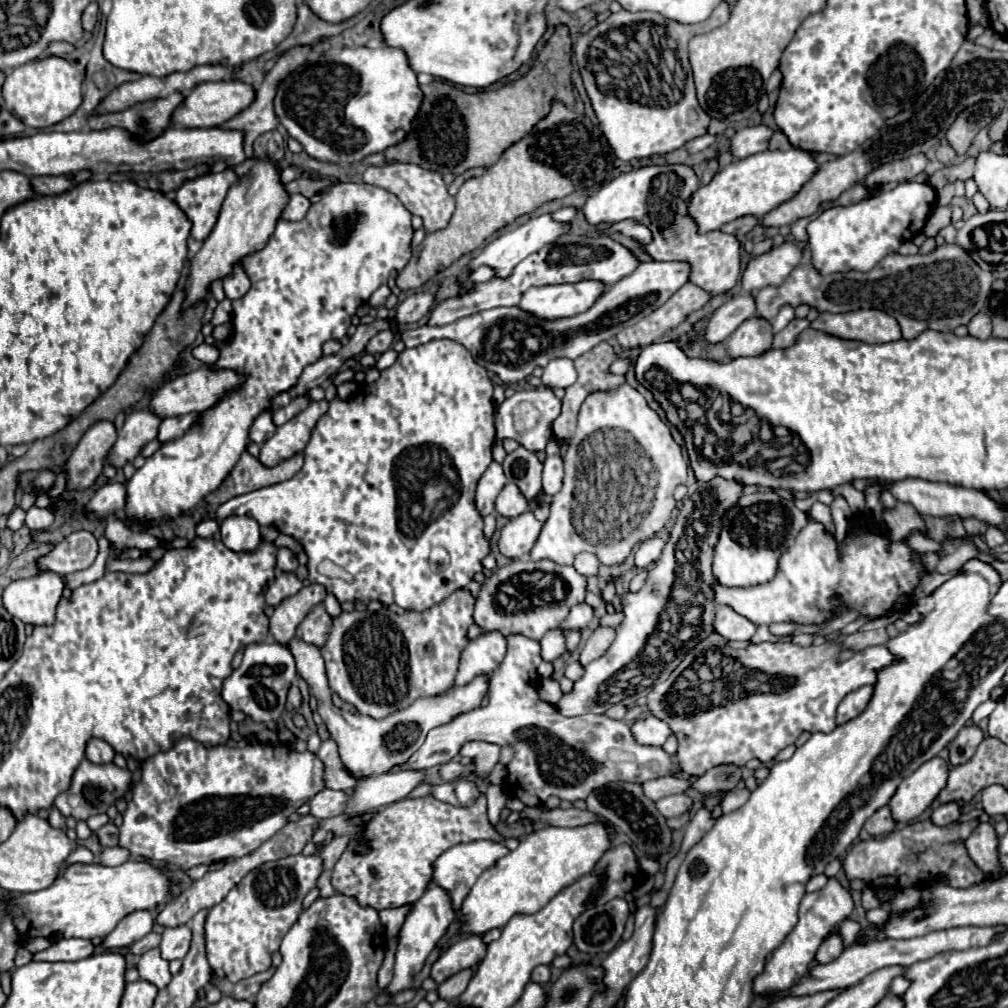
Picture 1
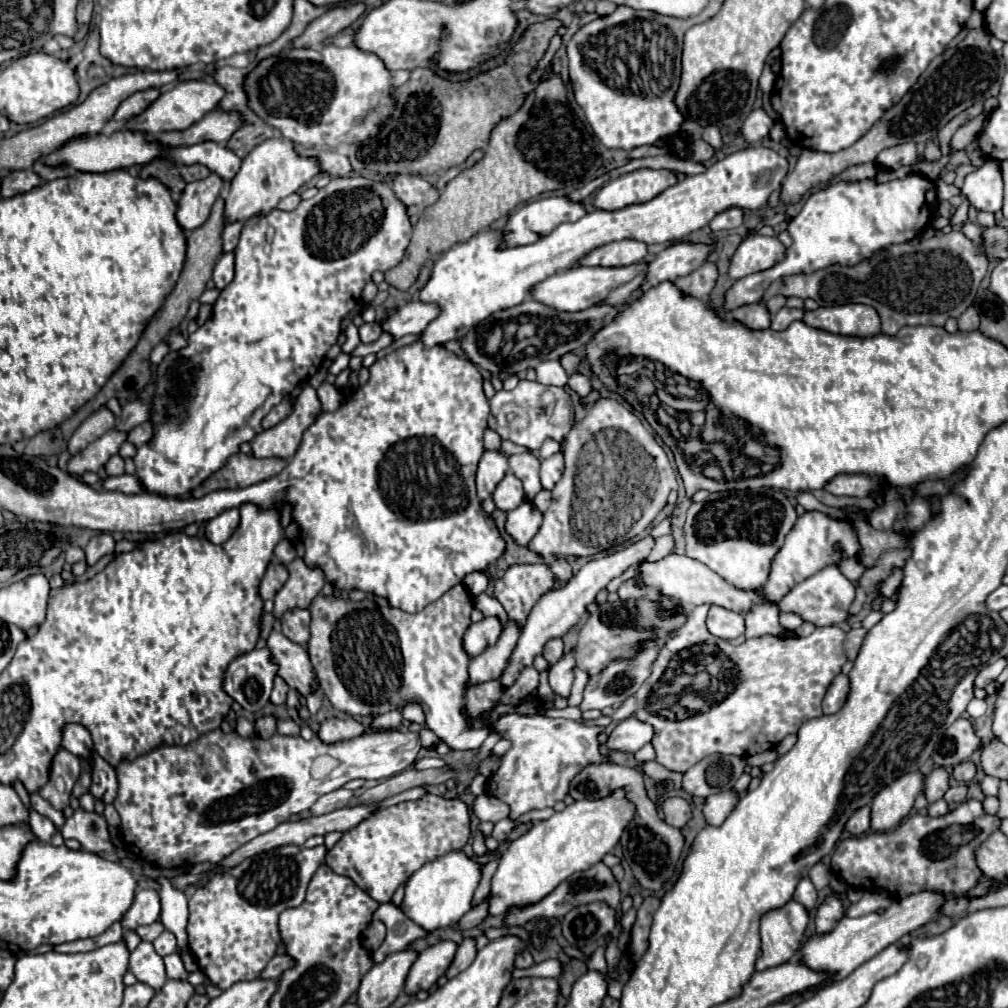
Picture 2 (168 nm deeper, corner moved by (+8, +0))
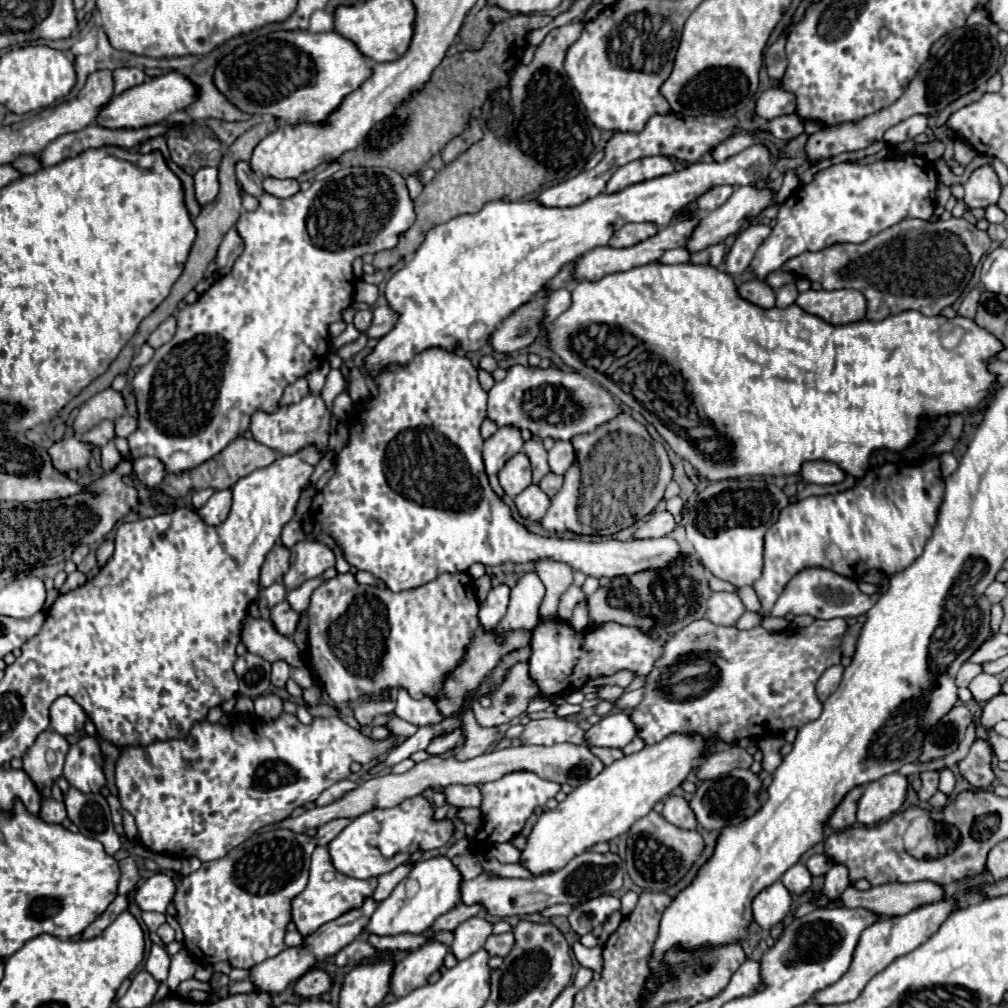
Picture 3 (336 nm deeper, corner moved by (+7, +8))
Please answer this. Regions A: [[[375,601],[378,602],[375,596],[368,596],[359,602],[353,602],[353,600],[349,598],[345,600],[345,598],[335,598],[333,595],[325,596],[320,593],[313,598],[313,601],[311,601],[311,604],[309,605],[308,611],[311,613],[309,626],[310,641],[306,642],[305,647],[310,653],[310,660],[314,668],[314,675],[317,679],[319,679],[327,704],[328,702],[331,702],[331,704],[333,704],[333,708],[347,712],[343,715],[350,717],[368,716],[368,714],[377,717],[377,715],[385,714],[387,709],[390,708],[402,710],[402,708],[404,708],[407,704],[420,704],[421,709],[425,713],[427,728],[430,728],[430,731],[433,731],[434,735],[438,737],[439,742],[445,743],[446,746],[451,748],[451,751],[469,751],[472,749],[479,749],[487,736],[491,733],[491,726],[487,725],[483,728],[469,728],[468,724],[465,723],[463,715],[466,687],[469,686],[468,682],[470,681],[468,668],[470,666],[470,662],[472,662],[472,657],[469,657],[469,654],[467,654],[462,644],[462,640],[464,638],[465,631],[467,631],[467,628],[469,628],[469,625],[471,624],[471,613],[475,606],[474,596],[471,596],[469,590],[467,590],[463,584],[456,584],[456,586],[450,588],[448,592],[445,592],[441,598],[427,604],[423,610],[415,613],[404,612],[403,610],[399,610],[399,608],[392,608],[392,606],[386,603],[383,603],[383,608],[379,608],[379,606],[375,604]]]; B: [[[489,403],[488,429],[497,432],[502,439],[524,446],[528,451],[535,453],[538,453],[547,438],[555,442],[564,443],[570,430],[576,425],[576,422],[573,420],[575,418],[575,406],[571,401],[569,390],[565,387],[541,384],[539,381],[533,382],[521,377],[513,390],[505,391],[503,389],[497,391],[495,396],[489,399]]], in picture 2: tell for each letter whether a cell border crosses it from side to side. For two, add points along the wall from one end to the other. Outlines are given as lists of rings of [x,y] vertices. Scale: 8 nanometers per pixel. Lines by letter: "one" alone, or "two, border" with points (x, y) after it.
A: one
B: one

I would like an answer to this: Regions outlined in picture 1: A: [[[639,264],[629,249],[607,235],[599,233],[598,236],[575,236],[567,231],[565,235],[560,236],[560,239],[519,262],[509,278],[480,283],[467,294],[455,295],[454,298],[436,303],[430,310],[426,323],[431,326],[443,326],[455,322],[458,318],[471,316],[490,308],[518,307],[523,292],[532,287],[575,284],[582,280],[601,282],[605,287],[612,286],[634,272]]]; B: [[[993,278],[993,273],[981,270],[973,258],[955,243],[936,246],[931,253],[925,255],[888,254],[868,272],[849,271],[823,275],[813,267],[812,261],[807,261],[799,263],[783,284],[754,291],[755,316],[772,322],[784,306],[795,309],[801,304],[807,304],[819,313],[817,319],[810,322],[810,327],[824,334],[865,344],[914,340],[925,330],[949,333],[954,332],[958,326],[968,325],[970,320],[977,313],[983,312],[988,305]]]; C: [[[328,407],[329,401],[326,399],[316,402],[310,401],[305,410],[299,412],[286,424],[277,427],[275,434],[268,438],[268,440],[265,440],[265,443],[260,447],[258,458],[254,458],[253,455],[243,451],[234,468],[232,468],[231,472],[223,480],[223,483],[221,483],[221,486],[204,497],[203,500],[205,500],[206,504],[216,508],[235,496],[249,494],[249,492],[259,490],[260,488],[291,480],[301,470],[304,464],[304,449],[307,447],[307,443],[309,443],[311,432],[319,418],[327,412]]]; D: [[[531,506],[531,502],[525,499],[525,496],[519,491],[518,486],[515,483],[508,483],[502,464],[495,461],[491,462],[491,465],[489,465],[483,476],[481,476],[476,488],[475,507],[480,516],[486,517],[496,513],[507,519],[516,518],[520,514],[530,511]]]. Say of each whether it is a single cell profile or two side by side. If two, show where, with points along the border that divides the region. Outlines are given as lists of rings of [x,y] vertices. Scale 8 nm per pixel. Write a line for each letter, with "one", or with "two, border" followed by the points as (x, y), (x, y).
A: one
B: two, border (819, 314), (823, 311), (880, 309), (896, 321), (903, 338)
C: two, border (303, 453), (293, 454), (272, 467), (267, 467), (257, 459)
D: two, border (507, 482), (496, 495), (494, 500), (495, 512)

